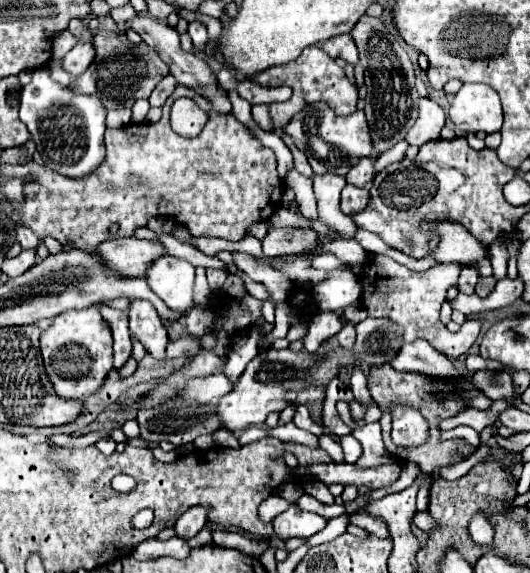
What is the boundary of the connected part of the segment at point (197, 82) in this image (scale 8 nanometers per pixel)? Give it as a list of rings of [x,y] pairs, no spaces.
[[[135,16],[133,22],[131,22],[131,28],[133,28],[135,32],[139,32],[141,38],[143,38],[151,48],[155,48],[155,50],[159,52],[161,60],[171,68],[171,74],[175,76],[177,84],[183,84],[183,86],[187,86],[187,88],[191,88],[191,90],[203,94],[203,98],[207,98],[207,100],[211,102],[211,110],[215,110],[215,112],[219,112],[219,114],[231,114],[231,112],[233,112],[233,106],[231,106],[231,102],[229,102],[229,98],[227,98],[227,90],[223,90],[223,88],[219,86],[217,76],[215,76],[215,72],[211,70],[211,66],[209,66],[203,58],[199,58],[197,54],[193,54],[193,52],[183,52],[183,50],[181,50],[181,46],[179,46],[179,34],[177,34],[175,28],[163,24],[163,22],[159,22],[159,20],[155,20],[155,18],[145,18],[145,16]]]

